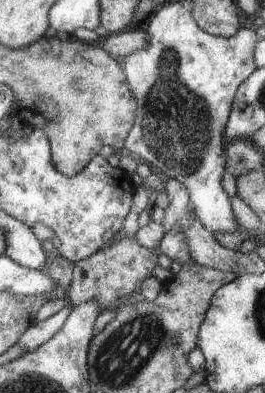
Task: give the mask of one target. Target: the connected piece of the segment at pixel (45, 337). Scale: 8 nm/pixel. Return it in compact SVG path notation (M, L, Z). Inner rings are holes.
M68 304L65 308L59 310L57 314L51 316L51 318L34 323L22 336L20 344L17 344L17 348L20 346L24 353L29 353L51 340L63 328L63 324L69 317L72 308L73 306Z

